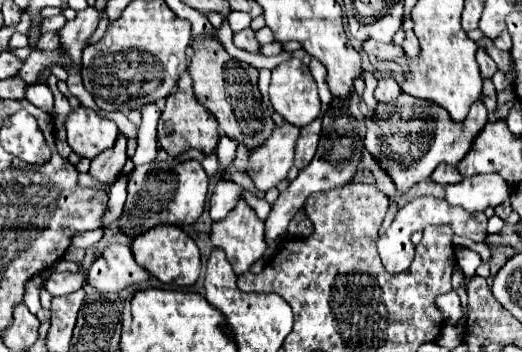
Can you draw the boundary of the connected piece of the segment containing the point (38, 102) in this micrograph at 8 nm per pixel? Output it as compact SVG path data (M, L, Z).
M44 70L44 72L40 74L40 80L38 80L36 84L28 86L26 98L28 98L34 106L38 106L40 110L52 114L52 110L54 110L54 96L52 96L52 92L50 92L48 86L46 86L46 78L48 78L48 76L50 76L50 70Z

